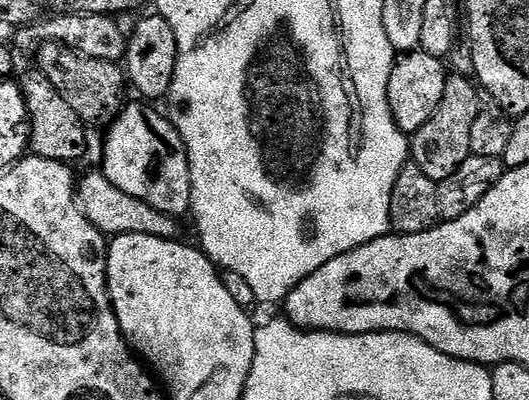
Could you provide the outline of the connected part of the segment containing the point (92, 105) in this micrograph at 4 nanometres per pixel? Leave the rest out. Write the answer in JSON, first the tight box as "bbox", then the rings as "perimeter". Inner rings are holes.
{"bbox":[36,42,128,126],"perimeter":[[[56,42],[41,44],[36,49],[37,56],[37,71],[44,73],[48,82],[52,82],[52,86],[56,86],[56,90],[60,90],[64,102],[68,102],[68,106],[72,106],[72,110],[76,110],[76,114],[80,114],[80,118],[85,124],[109,126],[121,114],[124,101],[127,99],[125,96],[126,92],[128,93],[128,81],[125,71],[118,64],[100,58],[88,58],[84,54]]]}

